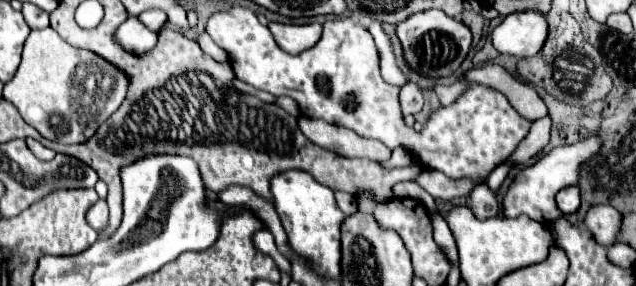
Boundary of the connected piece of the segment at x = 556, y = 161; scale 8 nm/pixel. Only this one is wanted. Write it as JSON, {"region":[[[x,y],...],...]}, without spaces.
{"region":[[[589,135],[573,145],[565,145],[565,147],[555,147],[551,149],[547,155],[543,155],[535,165],[525,167],[513,181],[513,185],[509,187],[505,199],[503,199],[503,213],[507,217],[519,217],[521,213],[525,213],[529,219],[541,223],[541,225],[549,225],[555,219],[559,219],[563,213],[559,211],[557,203],[555,203],[555,195],[559,189],[567,187],[567,185],[575,185],[579,179],[579,171],[581,165],[589,163],[601,149],[601,137],[599,135]]]}

